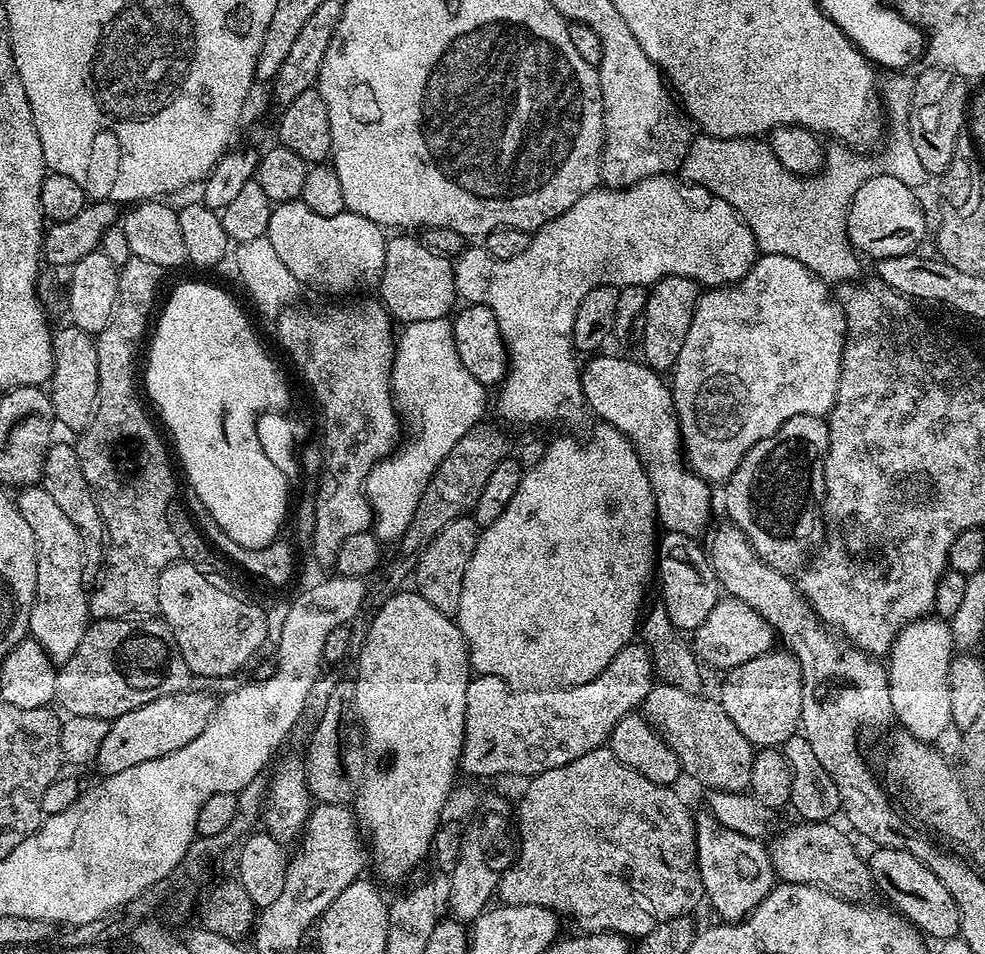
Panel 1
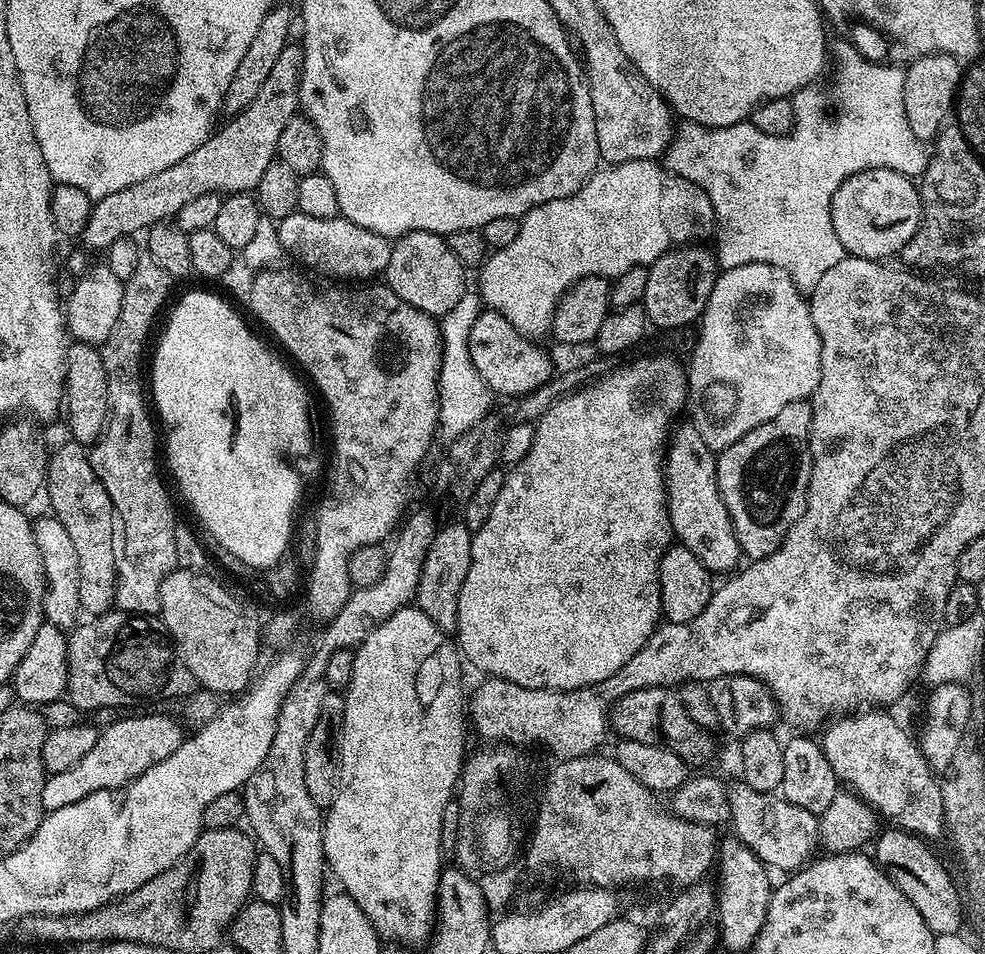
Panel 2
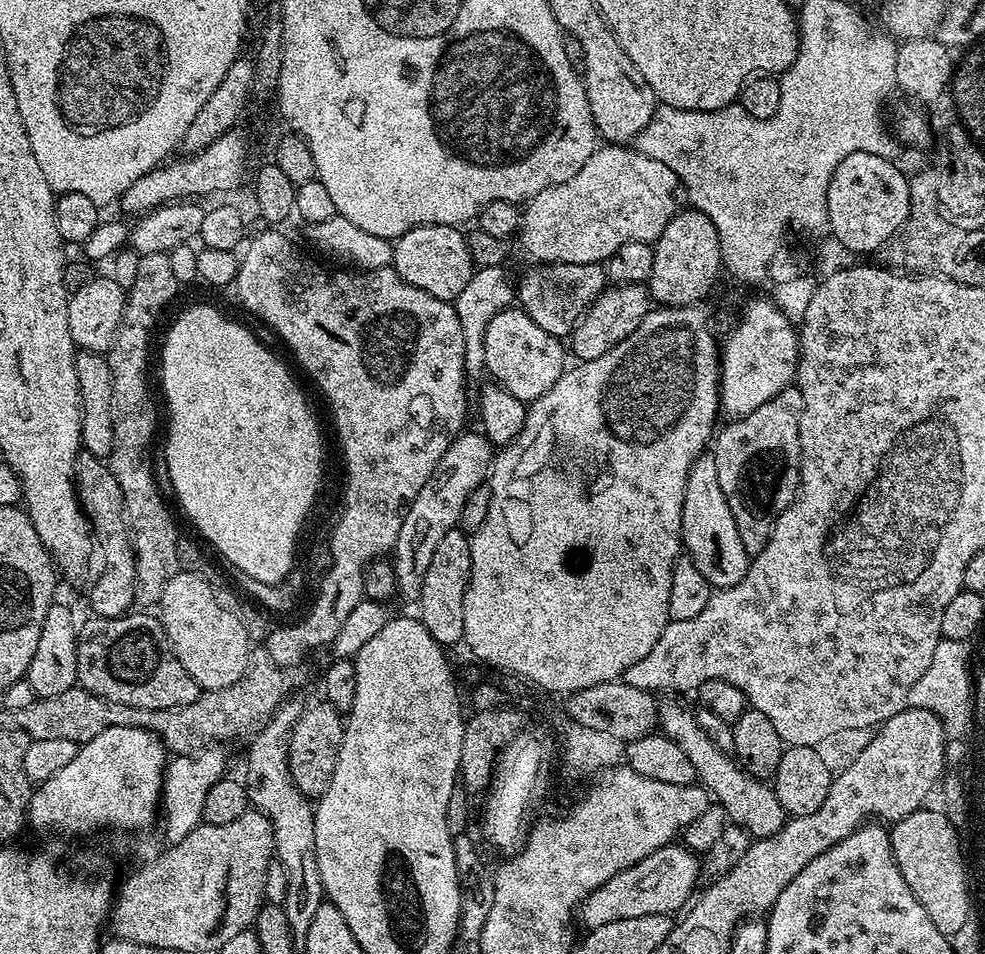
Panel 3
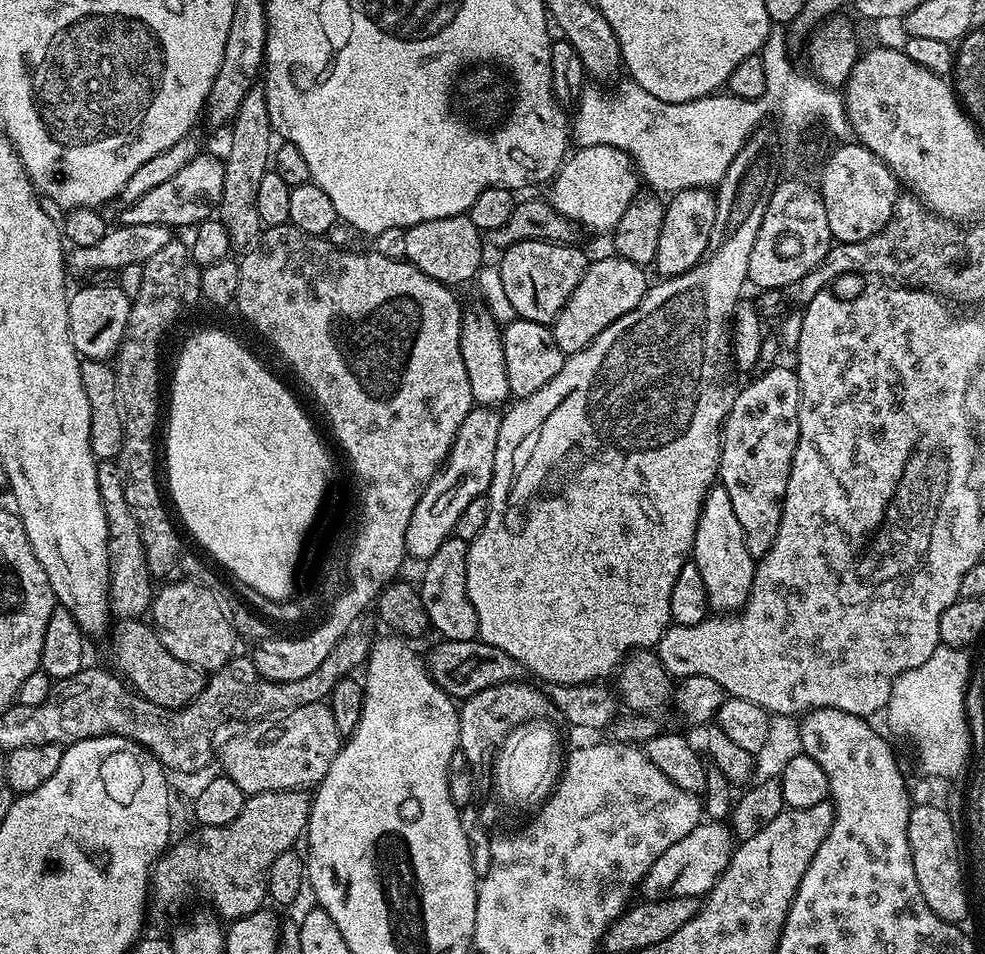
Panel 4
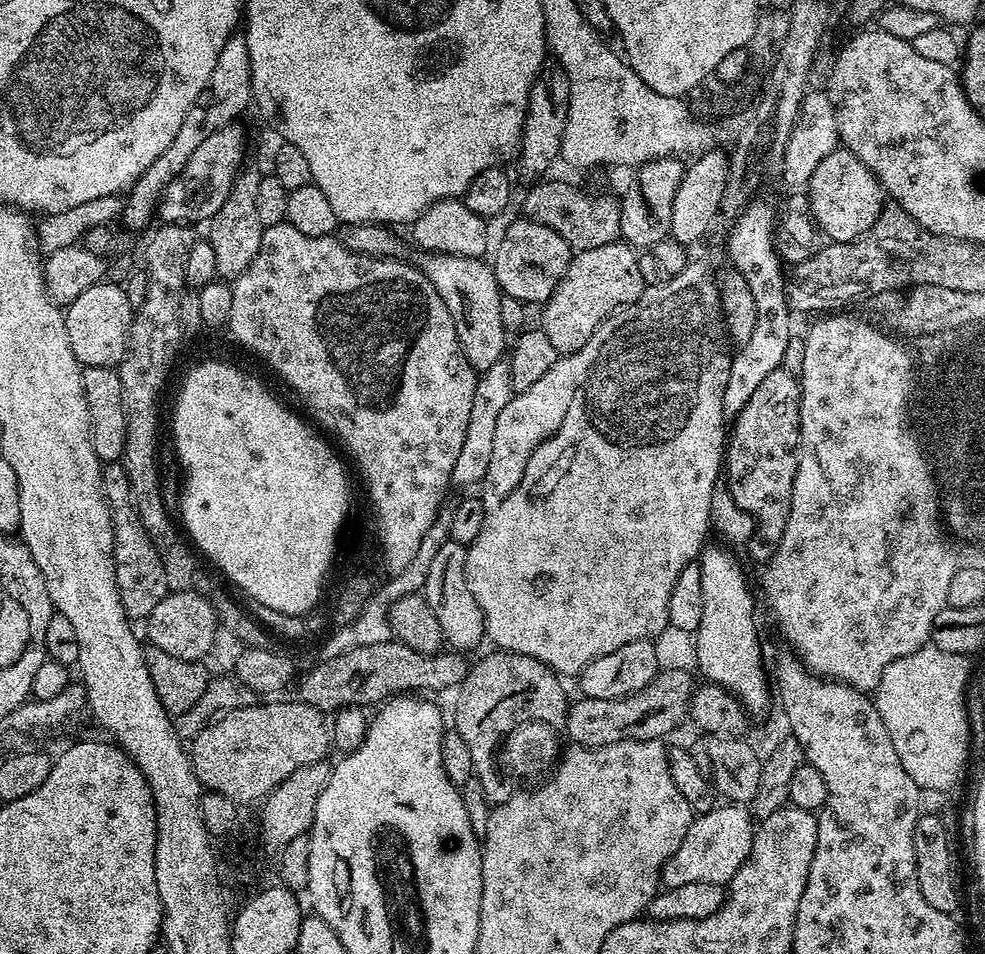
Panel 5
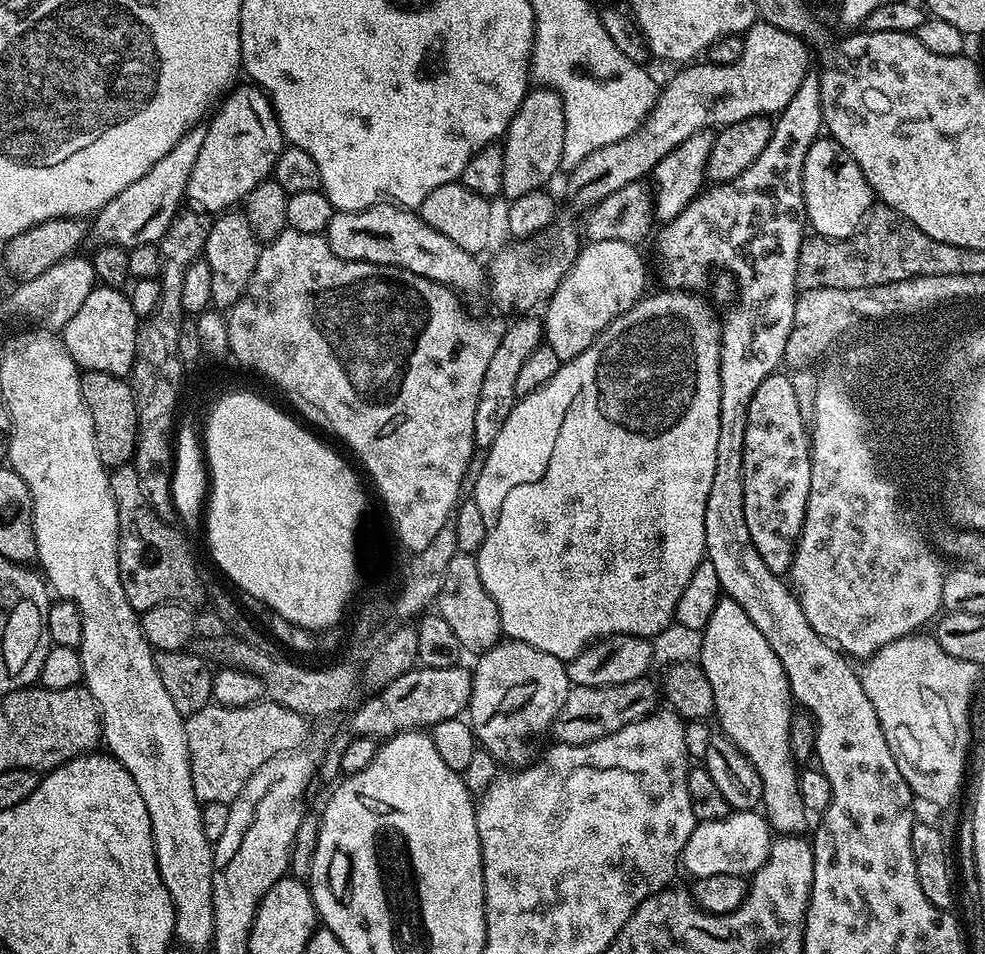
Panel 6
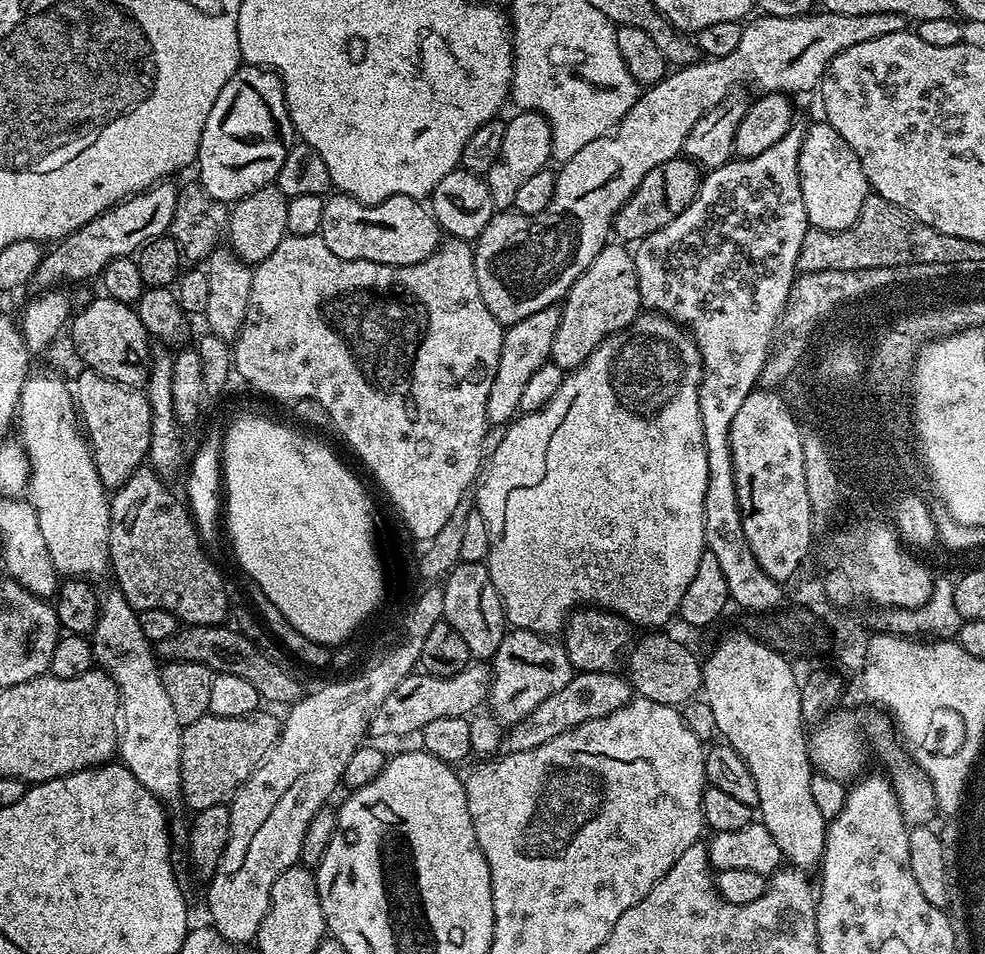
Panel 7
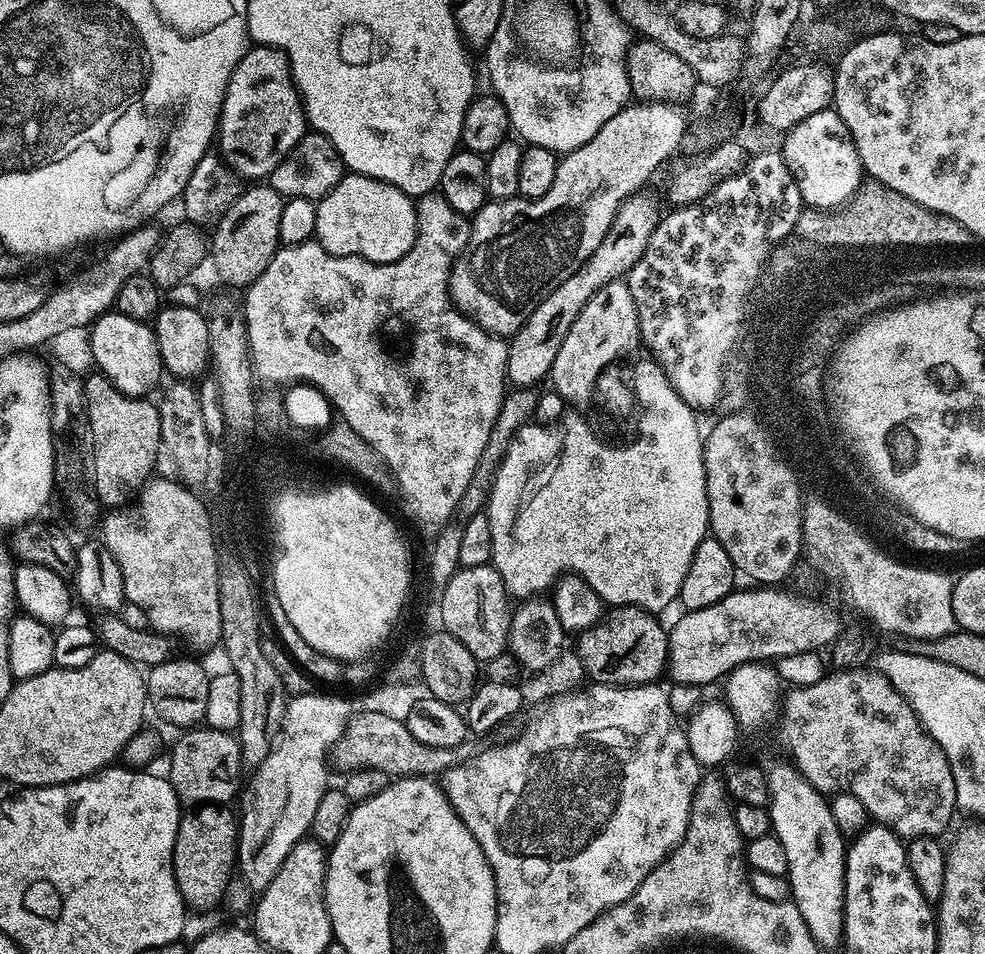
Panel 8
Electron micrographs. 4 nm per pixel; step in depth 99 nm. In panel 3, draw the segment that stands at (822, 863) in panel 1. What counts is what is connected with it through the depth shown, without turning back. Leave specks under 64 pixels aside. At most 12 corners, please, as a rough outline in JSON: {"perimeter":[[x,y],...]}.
{"perimeter":[[659,697],[656,723],[696,780],[749,837],[773,836],[786,813],[775,787],[723,752],[696,712]]}

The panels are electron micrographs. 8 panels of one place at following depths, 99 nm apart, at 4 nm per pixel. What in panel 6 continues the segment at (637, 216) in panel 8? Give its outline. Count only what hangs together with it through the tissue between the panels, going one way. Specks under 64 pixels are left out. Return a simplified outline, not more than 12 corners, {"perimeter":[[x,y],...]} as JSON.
{"perimeter":[[535,315],[504,329],[482,377],[474,442],[487,450],[518,399],[521,367],[544,338]]}

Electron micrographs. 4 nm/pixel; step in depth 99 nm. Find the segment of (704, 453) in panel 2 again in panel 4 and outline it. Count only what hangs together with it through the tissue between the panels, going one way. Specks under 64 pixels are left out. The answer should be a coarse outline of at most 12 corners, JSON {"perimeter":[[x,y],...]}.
{"perimeter":[[708,489],[691,563],[716,614],[743,608],[756,564],[730,494]]}

